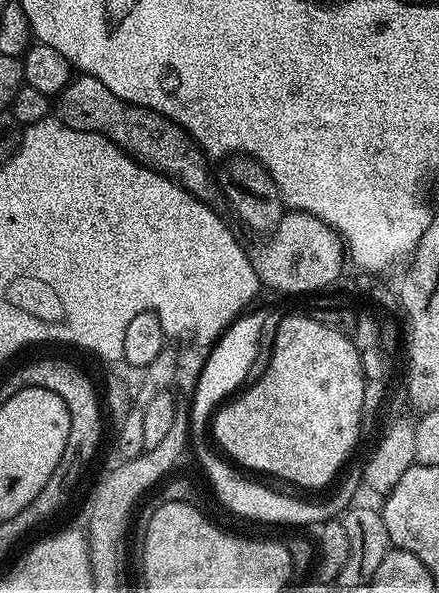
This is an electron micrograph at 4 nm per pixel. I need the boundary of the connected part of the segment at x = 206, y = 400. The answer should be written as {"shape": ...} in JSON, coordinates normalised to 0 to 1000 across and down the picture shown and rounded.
{"shape":[[[579,521],[569,526],[579,538],[563,538],[556,528],[544,531],[551,545],[535,538],[542,551],[533,550],[533,558],[519,558],[524,565],[513,560],[508,565],[515,572],[499,568],[494,578],[476,587],[478,600],[472,602],[469,614],[451,632],[451,648],[442,653],[442,681],[435,683],[433,693],[428,691],[428,720],[451,720],[451,727],[472,727],[460,722],[460,713],[478,720],[492,688],[517,678],[563,644],[567,617],[583,605],[597,560],[610,551],[604,530],[595,523]]]}

